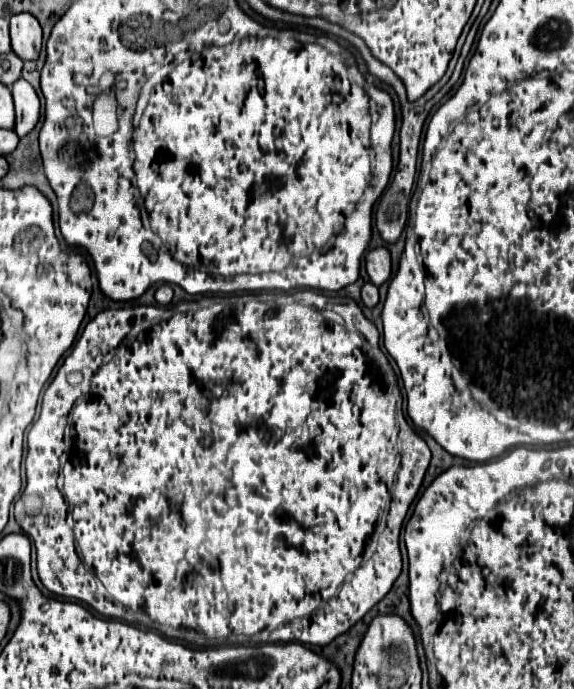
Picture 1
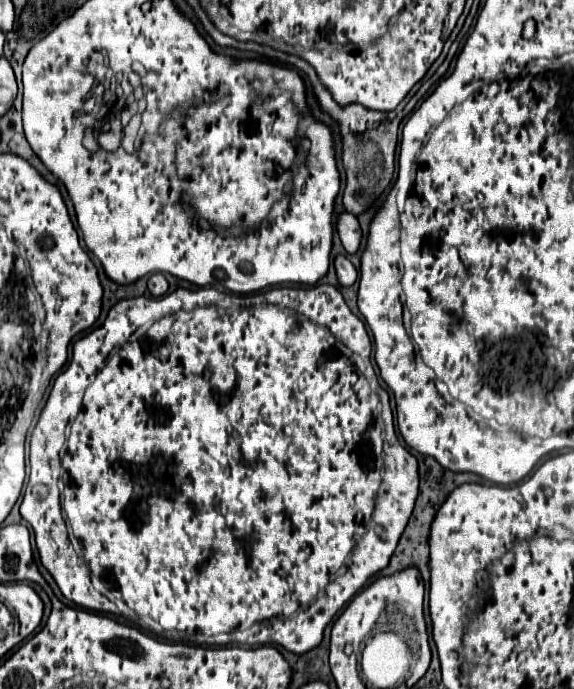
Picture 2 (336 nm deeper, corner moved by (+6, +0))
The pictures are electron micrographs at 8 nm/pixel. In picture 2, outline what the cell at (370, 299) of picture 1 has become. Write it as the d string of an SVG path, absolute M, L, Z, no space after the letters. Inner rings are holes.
M337 255L335 257L335 269L337 269L337 277L339 277L341 285L349 287L349 285L353 285L357 281L357 269L353 267L353 263L347 257Z

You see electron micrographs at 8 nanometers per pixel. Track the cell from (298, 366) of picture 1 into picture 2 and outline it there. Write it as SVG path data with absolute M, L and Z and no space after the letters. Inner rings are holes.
M323 283L323 285L315 285L315 287L305 287L305 289L301 289L301 287L299 287L299 289L297 289L297 287L277 287L277 289L271 289L271 291L265 291L265 293L255 293L255 295L229 295L229 293L227 293L227 295L225 295L225 293L221 293L221 291L217 291L217 289L213 289L213 287L209 287L209 289L199 289L199 291L187 291L187 289L177 289L177 291L173 291L173 293L171 293L171 295L165 295L165 297L161 297L161 299L147 299L147 297L135 297L135 299L125 299L125 301L119 301L119 303L117 303L117 305L115 305L115 307L113 307L113 309L111 309L111 311L109 311L109 313L107 313L107 319L105 319L105 321L103 321L103 325L101 325L101 327L97 327L97 329L93 329L93 331L91 331L91 333L87 333L87 335L85 335L85 337L81 337L81 339L77 339L77 341L75 341L75 345L73 345L73 354L72 354L72 357L71 357L71 363L69 363L69 367L67 367L67 369L65 369L65 371L63 371L63 373L59 373L59 375L57 375L57 379L55 379L55 385L53 385L53 389L51 389L51 395L49 395L49 399L47 399L47 403L45 403L45 407L43 407L43 411L41 411L41 415L39 415L39 421L37 421L37 425L35 425L35 429L33 429L33 433L31 433L31 455L29 455L29 465L31 465L31 473L29 473L29 483L27 483L27 487L25 487L25 495L23 495L23 501L22 501L22 503L21 503L21 517L23 517L23 519L25 519L25 521L27 521L27 523L29 523L29 525L31 525L31 527L33 527L33 531L35 531L35 543L37 543L37 549L39 549L39 557L41 557L41 563L43 563L43 567L45 567L45 569L47 569L47 571L49 571L49 573L51 573L51 575L53 575L53 579L55 579L55 581L57 581L57 585L59 585L59 589L61 589L61 593L63 593L63 595L65 595L65 597L67 597L67 599L69 599L69 601L73 601L73 603L77 603L77 605L81 605L81 607L85 607L85 609L93 609L93 611L101 611L101 613L113 613L113 615L121 615L121 617L125 617L125 619L127 619L127 621L131 621L131 623L137 623L137 627L141 627L141 628L142 628L142 629L143 629L143 630L145 630L145 631L153 631L153 633L155 633L155 635L157 635L157 637L165 637L165 639L173 639L173 641L181 641L181 643L215 643L215 641L217 641L217 637L221 637L221 643L231 643L231 641L235 641L235 637L237 637L237 641L241 641L241 643L247 643L247 645L249 645L249 643L251 643L251 645L281 645L281 647L285 647L285 649L287 649L287 651L293 651L293 653L299 653L299 655L301 655L301 653L307 653L307 651L311 651L311 649L313 649L313 647L317 647L317 645L319 645L319 643L321 643L321 641L323 641L323 631L325 631L325 627L327 627L327 625L329 625L329 623L331 623L331 621L333 621L333 617L335 617L335 615L337 615L337 613L339 613L339 609L341 609L341 607L343 607L343 605L345 605L345 603L347 603L347 601L349 601L349 599L351 599L351 597L353 597L353 595L355 595L355 593L357 593L357 591L359 591L359 589L361 589L361 587L363 587L363 585L365 585L365 583L367 583L367 581L369 581L369 579L371 579L371 577L373 577L373 575L375 575L375 573L379 573L379 571L381 571L381 569L385 569L385 567L387 567L387 565L389 565L389 559L391 559L391 555L393 555L393 551L395 551L395 547L397 547L397 541L399 541L399 537L401 537L401 533L403 533L403 529L405 529L405 525L407 525L407 521L409 521L409 515L411 515L411 511L413 511L413 505L415 505L415 499L417 499L417 493L419 493L419 469L417 469L417 467L419 467L419 465L417 465L417 459L415 459L415 457L413 457L413 455L411 455L411 453L410 453L410 451L409 451L409 449L408 449L408 448L407 448L407 447L406 447L406 446L405 446L405 444L404 444L404 443L402 443L402 442L401 442L401 441L393 441L393 439L391 439L391 441L387 441L387 445L385 445L385 441L383 441L383 433L385 433L385 425L387 425L387 423L389 423L389 425L393 425L393 429L395 429L395 425L394 425L394 416L393 416L393 413L392 413L392 409L391 409L391 407L390 407L390 397L389 397L389 393L388 393L388 391L387 391L387 390L386 390L386 389L385 389L385 388L383 388L383 387L381 387L381 389L379 389L379 395L377 395L377 391L375 391L375 389L373 389L373 387L371 387L371 383L369 383L369 379L367 379L367 377L365 377L365 373L363 373L363 369L369 369L369 367L371 367L371 365L372 365L372 363L371 363L371 361L370 361L370 360L371 360L371 352L372 352L372 350L373 350L373 344L372 344L372 339L371 339L371 337L370 337L370 335L369 335L369 333L368 333L368 332L367 332L367 329L366 329L366 325L365 325L365 323L364 323L364 322L363 322L363 321L362 321L362 320L361 320L361 319L359 319L359 317L357 317L357 315L353 315L353 313L351 313L351 309L349 309L349 307L347 307L347 303L345 303L345 299L343 299L343 295L341 295L341 293L339 293L339 291L337 291L337 289L335 289L335 287L333 287L333 285L325 285L325 283ZM375 436L380 436L380 437L381 437L381 438L382 438L382 442L383 442L383 446L382 446L382 451L381 451L381 452L380 452L380 453L377 453L377 454L376 454L376 457L375 457ZM369 445L371 445L371 450L372 450L372 452L373 452L373 454L374 454L374 457L375 457L375 463L374 463L374 468L375 468L375 469L371 469L371 467L373 467L373 465L369 465L369 463L365 463L365 455L369 455L369 453L367 453L367 451L369 451ZM155 479L157 479L157 507L155 507L155 503L153 503L153 501L151 501L151 499L155 499L155 497L153 497L153 495L155 495Z

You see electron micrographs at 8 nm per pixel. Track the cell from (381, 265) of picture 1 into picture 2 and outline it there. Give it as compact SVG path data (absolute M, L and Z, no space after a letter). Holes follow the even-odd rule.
M343 213L337 221L337 231L339 231L339 237L341 237L341 243L343 243L345 251L349 255L357 253L359 247L361 247L361 237L363 237L357 217L351 215L351 213Z

